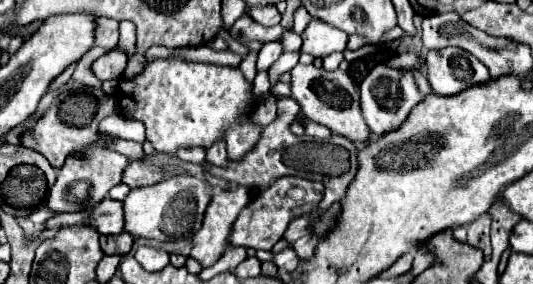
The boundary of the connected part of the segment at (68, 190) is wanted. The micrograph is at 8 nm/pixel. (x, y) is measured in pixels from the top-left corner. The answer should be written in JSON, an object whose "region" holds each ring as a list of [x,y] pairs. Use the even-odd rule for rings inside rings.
{"region":[[[95,144],[95,148],[87,148],[87,156],[77,158],[69,156],[69,160],[61,166],[55,184],[51,186],[47,194],[45,208],[59,214],[59,212],[81,212],[87,208],[97,206],[113,186],[121,182],[121,174],[129,160],[125,156],[119,156],[117,152],[107,152],[101,144]]]}

